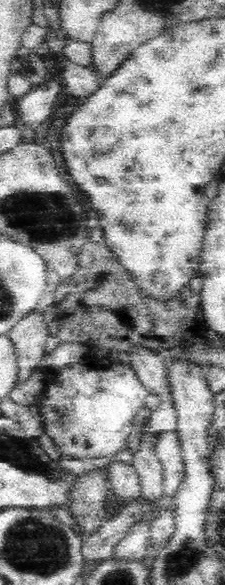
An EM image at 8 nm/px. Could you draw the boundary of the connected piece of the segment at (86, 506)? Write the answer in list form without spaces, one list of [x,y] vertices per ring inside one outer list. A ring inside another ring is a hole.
[[[106,469],[91,475],[79,475],[79,483],[73,489],[73,519],[79,525],[80,535],[86,538],[106,520],[107,502],[112,495],[106,485]]]

